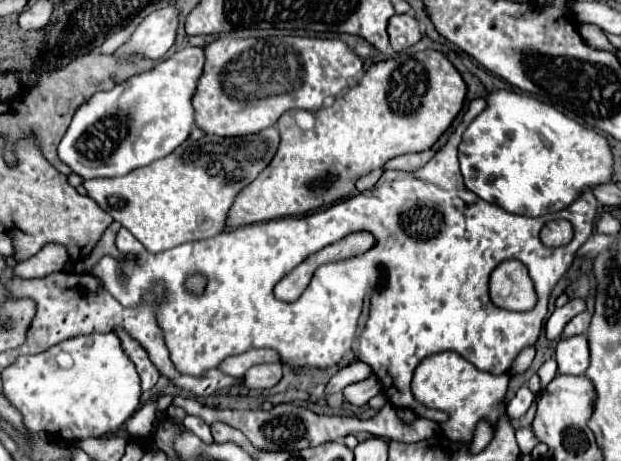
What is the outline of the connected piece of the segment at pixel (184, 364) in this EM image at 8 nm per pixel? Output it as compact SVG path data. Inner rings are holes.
M474 99L464 113L462 123L452 133L448 143L418 171L406 173L406 171L384 171L380 181L372 191L358 193L350 199L344 199L324 211L316 211L302 217L282 217L272 219L266 223L254 223L244 225L238 229L230 229L226 233L220 233L212 239L200 239L190 241L184 245L178 245L174 249L162 251L162 253L148 253L144 245L140 245L128 229L120 229L116 235L116 249L120 253L134 253L138 255L138 265L124 263L118 265L114 257L104 255L94 267L92 275L102 283L102 287L124 307L140 307L144 303L144 295L152 289L152 285L162 283L164 285L164 301L156 303L156 321L160 329L166 335L166 347L170 351L172 363L178 367L180 373L198 377L206 373L212 367L218 367L226 357L240 355L256 347L270 347L280 353L280 357L294 365L294 367L332 367L336 365L346 351L354 345L354 333L356 333L356 321L362 311L364 297L372 295L370 301L370 313L368 321L360 333L360 345L358 345L358 359L368 363L382 383L382 391L388 397L388 401L402 409L414 409L420 417L426 417L436 423L448 421L448 415L444 411L430 409L416 401L416 397L410 391L410 379L414 367L428 355L440 353L440 351L456 351L466 361L470 361L476 369L488 371L492 375L502 375L510 371L510 365L514 357L520 353L522 347L536 343L542 321L548 311L548 299L554 289L554 285L562 279L562 275L572 265L576 251L588 241L594 229L594 217L598 209L598 201L592 191L584 191L582 197L576 199L564 213L556 213L552 219L568 219L574 227L574 237L564 247L544 247L540 241L540 229L550 221L546 217L524 217L508 213L492 203L482 201L476 197L476 193L468 191L462 173L458 167L458 145L462 139L464 129L486 109L486 99ZM356 231L368 231L376 237L376 245L362 255L342 259L338 263L326 263L316 269L312 275L312 281L308 289L302 293L300 299L294 303L282 303L274 297L272 289L274 285L290 273L298 263L302 263L308 255L320 251L322 247L336 243L344 239L350 233ZM506 259L518 259L522 261L530 277L534 281L536 293L538 293L538 305L532 311L526 313L514 313L514 311L500 311L488 295L488 279L490 273ZM118 271L126 273L126 281L120 285ZM188 273L204 273L208 277L208 287L204 295L196 297L186 293L184 289L184 277Z

